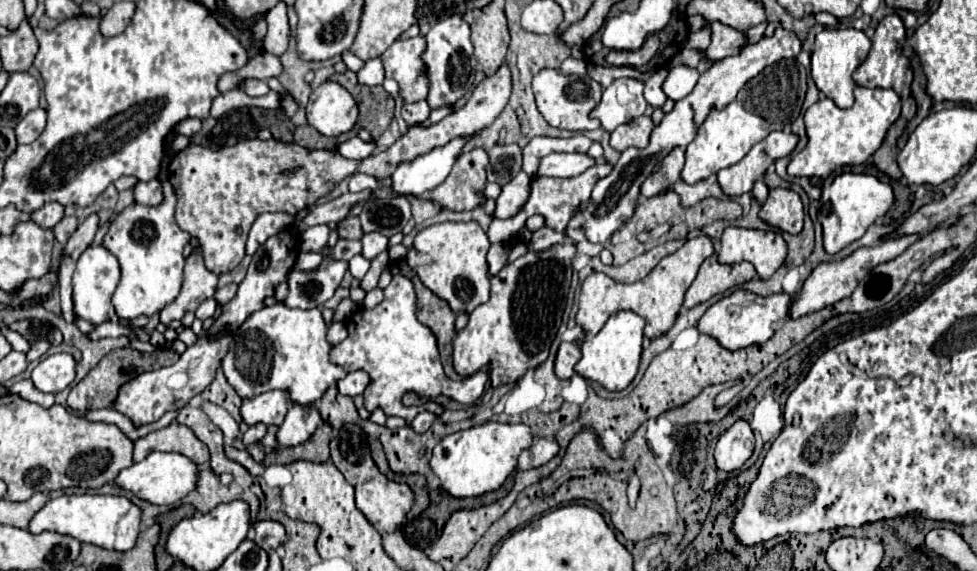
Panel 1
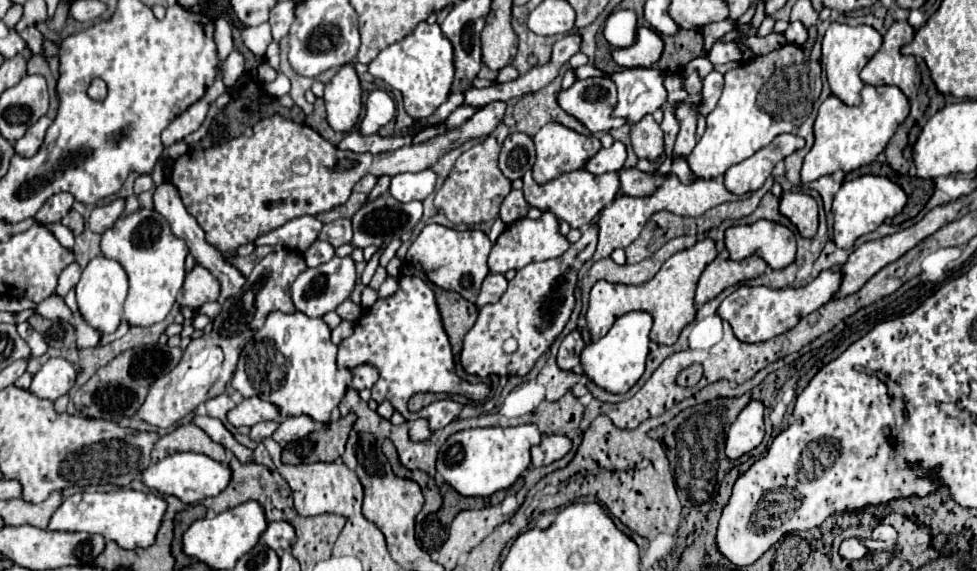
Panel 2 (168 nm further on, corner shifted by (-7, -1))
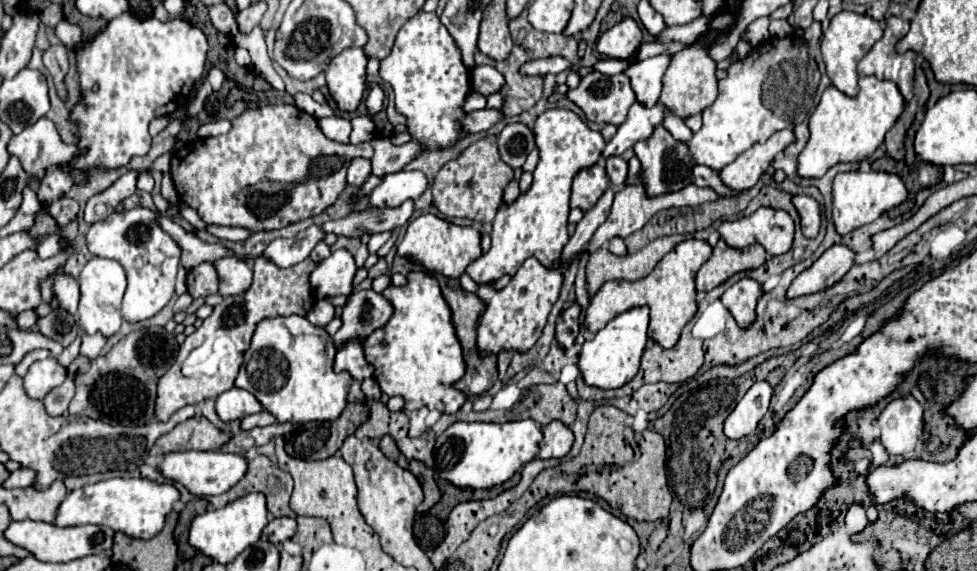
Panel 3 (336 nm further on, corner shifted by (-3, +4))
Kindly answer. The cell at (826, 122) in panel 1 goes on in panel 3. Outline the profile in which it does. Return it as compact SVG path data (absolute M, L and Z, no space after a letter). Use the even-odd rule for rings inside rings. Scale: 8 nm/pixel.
M862 76L860 92L854 98L842 94L836 86L828 86L810 116L810 140L798 156L798 174L804 178L820 178L838 162L860 162L868 158L884 142L886 132L894 126L902 108L904 98L898 86L876 76Z

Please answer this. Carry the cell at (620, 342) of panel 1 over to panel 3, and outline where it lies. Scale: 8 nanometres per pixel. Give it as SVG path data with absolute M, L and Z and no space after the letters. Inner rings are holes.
M646 306L626 310L618 314L616 318L612 318L606 324L606 328L602 328L594 336L594 340L584 342L582 346L578 368L582 372L584 382L596 388L620 388L626 382L630 382L640 368L640 356L648 340L646 330L648 330L648 308Z

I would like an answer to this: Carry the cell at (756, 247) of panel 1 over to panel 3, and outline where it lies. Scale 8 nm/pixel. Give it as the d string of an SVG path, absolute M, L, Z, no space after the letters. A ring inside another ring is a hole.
M762 206L748 218L722 222L718 232L732 248L744 248L758 242L768 254L780 256L792 246L794 220L786 210Z

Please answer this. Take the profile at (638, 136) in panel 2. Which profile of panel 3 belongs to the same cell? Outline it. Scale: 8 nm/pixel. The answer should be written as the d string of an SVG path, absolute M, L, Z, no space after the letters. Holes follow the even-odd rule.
M658 128L658 132L650 136L650 140L640 140L638 144L634 144L634 152L642 164L642 184L646 188L648 198L668 194L668 192L678 192L694 184L694 176L692 176L694 158L690 156L688 146L674 140L666 128Z

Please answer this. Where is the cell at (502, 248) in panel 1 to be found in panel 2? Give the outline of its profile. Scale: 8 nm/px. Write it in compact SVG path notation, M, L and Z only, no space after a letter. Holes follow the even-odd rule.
M490 273L486 277L486 281L482 283L482 293L476 299L476 307L482 309L484 305L498 301L502 297L502 293L506 291L506 285L508 285L508 281L502 273Z

